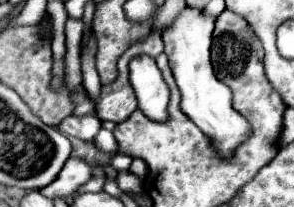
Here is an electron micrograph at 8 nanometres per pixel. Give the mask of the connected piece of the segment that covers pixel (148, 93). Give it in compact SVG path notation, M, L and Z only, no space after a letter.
M135 57L129 65L131 69L131 85L139 99L139 109L149 119L163 123L169 119L169 87L163 81L163 75L153 57Z

